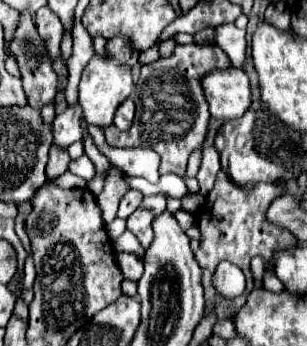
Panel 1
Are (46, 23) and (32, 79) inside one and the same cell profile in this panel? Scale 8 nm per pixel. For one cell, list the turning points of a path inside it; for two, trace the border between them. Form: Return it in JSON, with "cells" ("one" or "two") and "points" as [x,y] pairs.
{"cells":"two","points":[[33,15],[38,36],[42,39],[42,44],[44,44],[46,52],[49,54],[50,60],[52,60]]}

